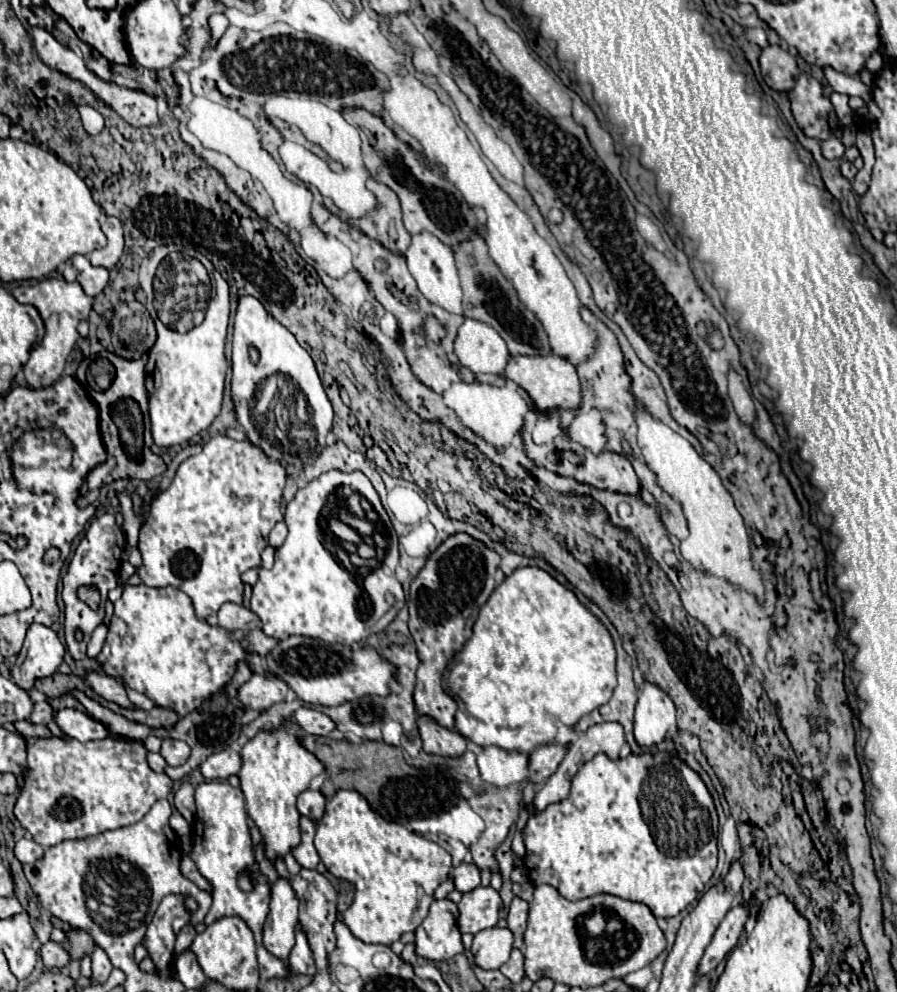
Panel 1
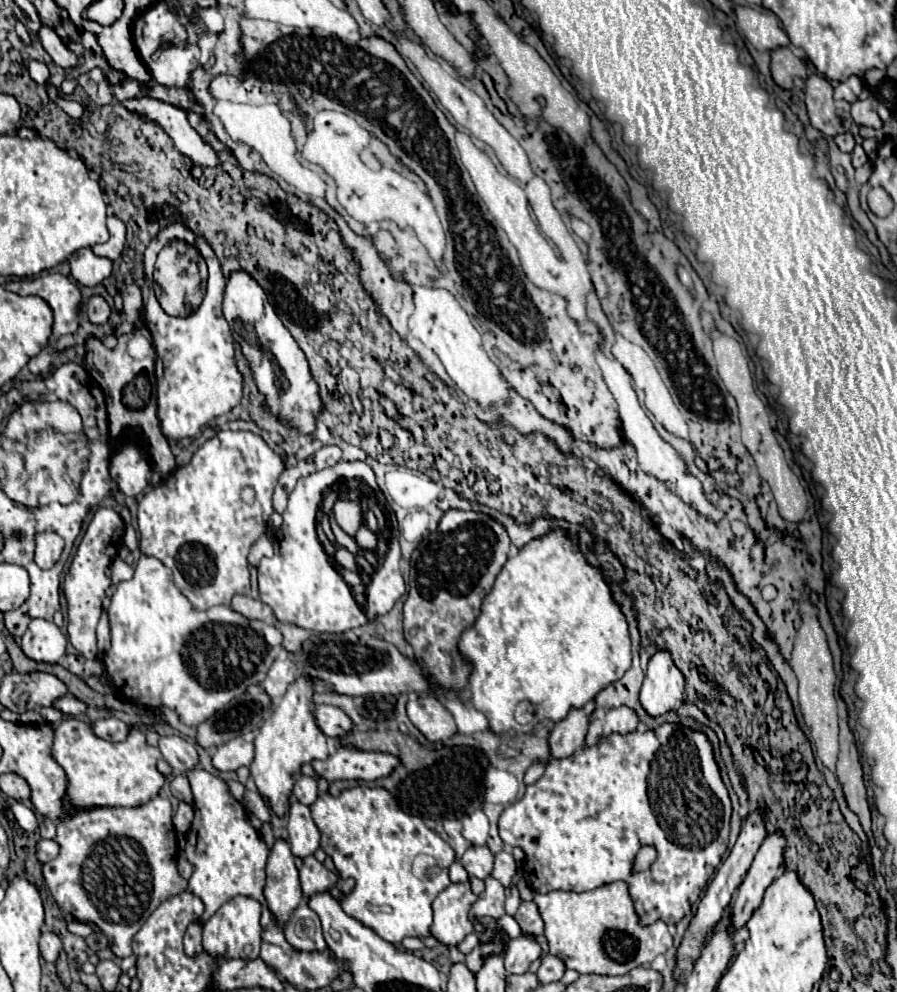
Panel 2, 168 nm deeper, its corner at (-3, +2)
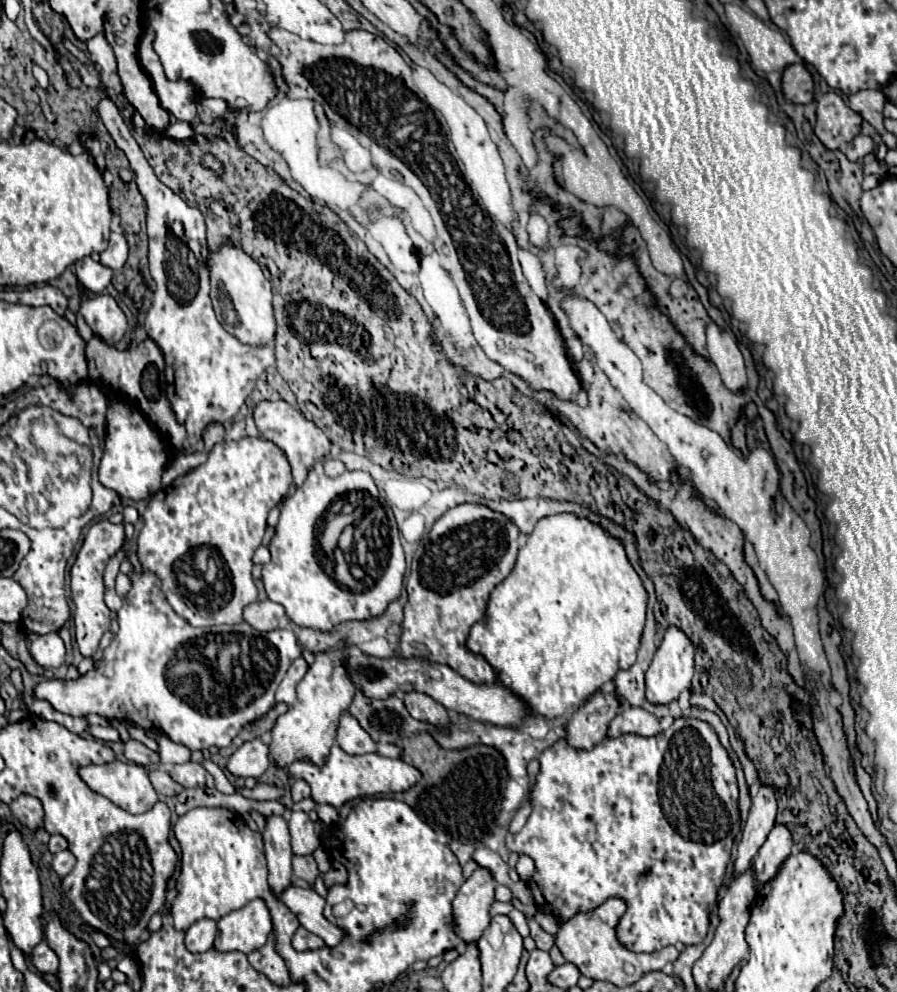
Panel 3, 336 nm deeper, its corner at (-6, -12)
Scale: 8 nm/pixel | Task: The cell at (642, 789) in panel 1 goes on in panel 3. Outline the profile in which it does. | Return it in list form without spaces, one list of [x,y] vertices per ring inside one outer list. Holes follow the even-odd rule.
[[[679,717],[675,719],[665,731],[651,735],[651,737],[641,737],[633,733],[625,733],[619,737],[605,737],[601,743],[597,743],[589,751],[581,751],[571,747],[565,739],[557,741],[553,747],[545,749],[539,757],[541,771],[537,775],[537,783],[533,789],[533,811],[525,823],[525,827],[513,837],[511,833],[507,835],[507,847],[509,851],[525,853],[535,861],[535,875],[533,881],[529,883],[529,889],[533,893],[535,905],[545,911],[555,915],[561,923],[569,921],[577,913],[587,913],[605,903],[609,897],[621,897],[627,905],[627,911],[623,913],[623,937],[617,937],[617,941],[627,947],[629,951],[643,951],[643,953],[653,953],[663,949],[665,945],[675,945],[675,943],[685,943],[685,945],[695,945],[701,943],[709,931],[711,925],[711,913],[717,903],[717,893],[723,885],[725,873],[727,873],[727,863],[731,859],[731,847],[733,839],[739,831],[739,789],[737,789],[737,779],[735,779],[735,767],[733,761],[727,753],[727,749],[719,743],[717,733],[713,727],[701,719],[689,719],[689,717]]]

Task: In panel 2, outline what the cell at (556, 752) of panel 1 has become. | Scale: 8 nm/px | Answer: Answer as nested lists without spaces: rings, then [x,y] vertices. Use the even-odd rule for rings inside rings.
[[[572,709],[572,713],[564,721],[560,721],[560,725],[554,725],[554,729],[548,735],[552,759],[570,757],[576,749],[584,747],[588,721],[590,717],[582,709]]]

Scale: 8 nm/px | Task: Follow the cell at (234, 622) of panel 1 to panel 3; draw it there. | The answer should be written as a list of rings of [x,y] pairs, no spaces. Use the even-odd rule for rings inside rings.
[[[267,599],[267,601],[257,601],[247,605],[243,611],[243,617],[257,631],[273,631],[279,627],[281,619],[285,617],[285,609],[283,605]]]

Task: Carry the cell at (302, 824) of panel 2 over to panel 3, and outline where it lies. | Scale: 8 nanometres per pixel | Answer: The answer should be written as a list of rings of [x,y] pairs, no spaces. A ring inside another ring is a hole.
[[[293,811],[289,819],[289,831],[291,831],[291,847],[293,853],[297,855],[311,855],[321,843],[305,811]]]

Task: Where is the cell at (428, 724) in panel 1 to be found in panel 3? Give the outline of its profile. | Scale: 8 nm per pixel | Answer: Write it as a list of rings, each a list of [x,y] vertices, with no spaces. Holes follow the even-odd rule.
[[[409,691],[409,693],[405,693],[403,703],[415,719],[429,721],[429,723],[437,725],[439,729],[447,729],[447,715],[449,715],[447,709],[441,703],[437,703],[435,699],[431,699],[429,695]]]

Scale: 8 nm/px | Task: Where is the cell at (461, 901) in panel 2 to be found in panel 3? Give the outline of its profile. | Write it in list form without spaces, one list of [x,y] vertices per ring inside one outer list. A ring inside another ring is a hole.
[[[477,867],[473,875],[461,885],[453,901],[455,931],[467,943],[467,939],[479,939],[489,925],[489,909],[495,903],[495,879],[487,867]]]

